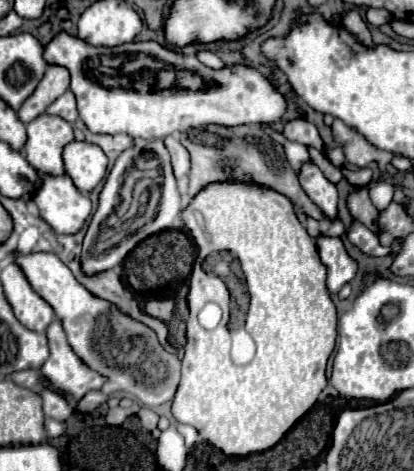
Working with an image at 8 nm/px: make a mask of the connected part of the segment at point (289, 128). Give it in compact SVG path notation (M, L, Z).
M291 120L291 122L287 122L285 130L283 130L283 136L287 140L293 140L293 142L299 142L299 144L305 144L305 146L313 146L319 152L323 152L323 148L325 148L325 142L319 136L317 128L307 120Z

